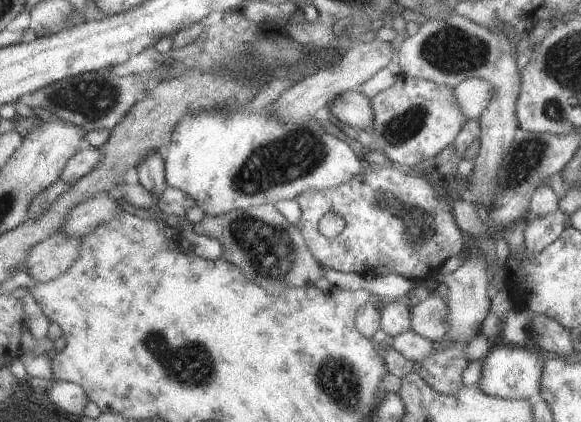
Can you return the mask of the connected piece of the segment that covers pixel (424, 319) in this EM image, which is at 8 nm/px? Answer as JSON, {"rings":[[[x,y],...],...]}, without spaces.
{"rings":[[[430,292],[424,300],[410,300],[410,332],[426,342],[436,342],[444,334],[444,316],[446,306],[436,292]]]}

